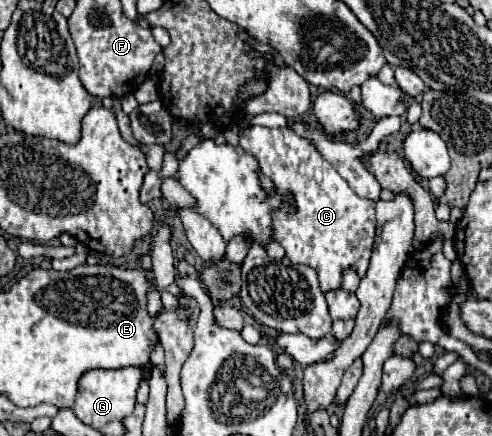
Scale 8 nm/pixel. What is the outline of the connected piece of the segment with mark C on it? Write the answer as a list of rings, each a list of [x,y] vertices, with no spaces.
[[[247,127],[241,135],[241,147],[257,159],[261,173],[275,183],[279,195],[293,201],[295,211],[277,209],[271,215],[271,237],[285,249],[287,259],[315,269],[323,293],[341,289],[343,271],[349,267],[363,277],[375,243],[375,201],[359,197],[315,145],[291,127]]]

